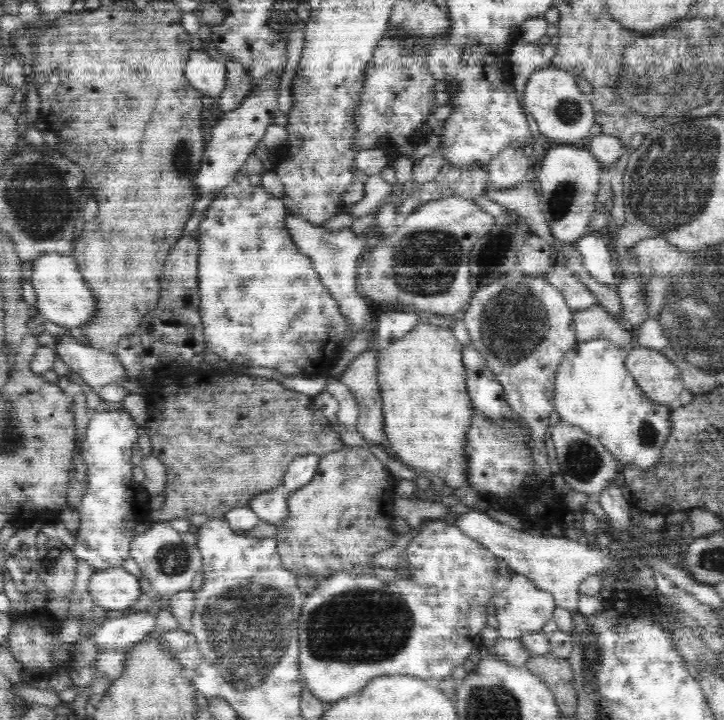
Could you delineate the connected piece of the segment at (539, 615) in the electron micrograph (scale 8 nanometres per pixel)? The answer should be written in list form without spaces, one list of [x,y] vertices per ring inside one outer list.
[[[521,574],[509,576],[508,586],[493,596],[493,603],[500,639],[520,639],[528,633],[542,630],[544,624],[553,618],[554,610],[557,608],[549,592],[538,588],[531,579]]]

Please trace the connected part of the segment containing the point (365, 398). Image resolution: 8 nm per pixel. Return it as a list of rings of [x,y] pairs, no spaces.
[[[372,344],[350,362],[340,379],[348,387],[358,405],[357,431],[368,443],[386,447],[388,437],[384,432],[383,403],[377,365],[377,346]]]

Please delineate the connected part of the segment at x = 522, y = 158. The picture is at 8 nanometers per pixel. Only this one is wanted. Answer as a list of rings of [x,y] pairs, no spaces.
[[[506,148],[488,163],[490,188],[512,188],[524,182],[531,170],[531,156],[524,148]]]

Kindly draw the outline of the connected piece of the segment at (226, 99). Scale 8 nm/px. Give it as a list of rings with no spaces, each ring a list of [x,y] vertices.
[[[226,60],[225,64],[226,86],[216,97],[221,116],[226,112],[236,110],[240,106],[240,102],[244,100],[246,94],[251,90],[249,68],[235,60]]]

